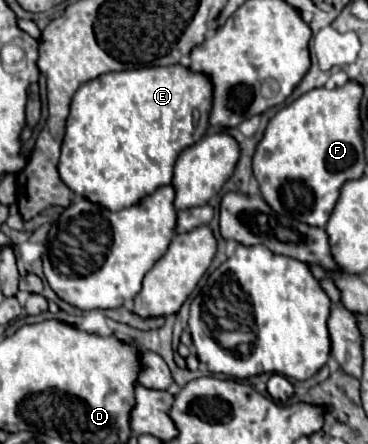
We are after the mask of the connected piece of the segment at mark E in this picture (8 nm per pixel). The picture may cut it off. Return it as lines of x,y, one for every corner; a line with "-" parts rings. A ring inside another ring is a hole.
180,64
102,74
82,84
72,98
58,162
60,180
74,194
86,196
86,200
94,200
94,204
102,208
110,208
112,212
128,208
140,198
152,194
156,188
170,184
174,160
178,154
190,144
196,144
206,134
210,108
210,78

